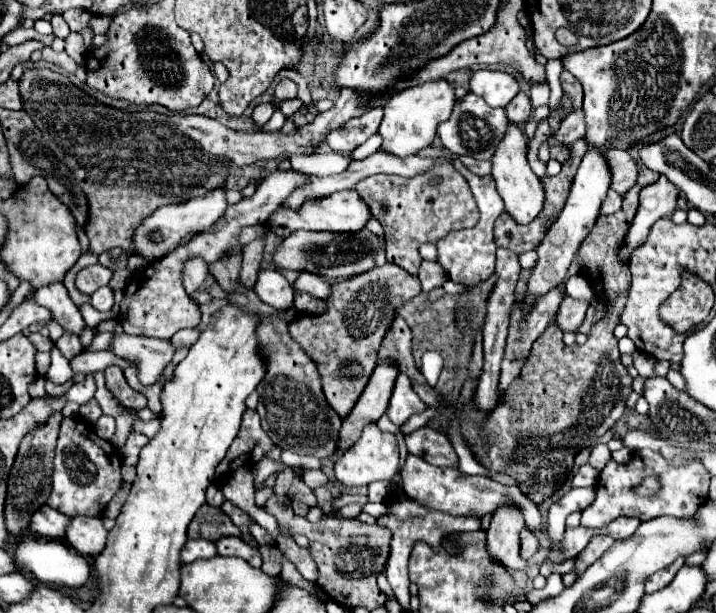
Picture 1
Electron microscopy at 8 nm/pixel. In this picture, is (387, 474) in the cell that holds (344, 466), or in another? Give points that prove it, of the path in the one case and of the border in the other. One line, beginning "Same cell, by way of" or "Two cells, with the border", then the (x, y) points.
Same cell, by way of (367, 462)

